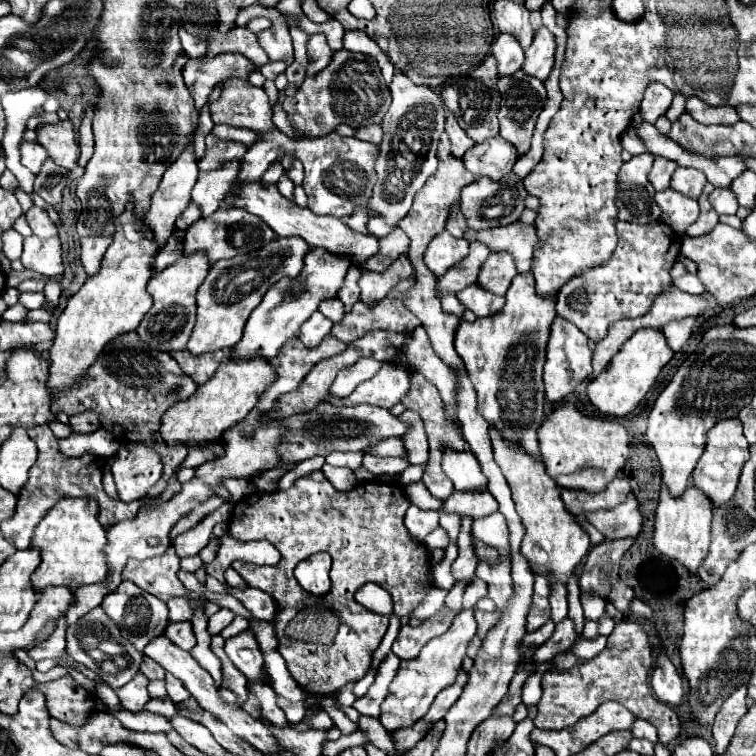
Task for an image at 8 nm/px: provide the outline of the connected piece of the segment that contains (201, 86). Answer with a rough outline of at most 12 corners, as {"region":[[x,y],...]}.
{"region":[[239,53],[189,59],[185,85],[201,109],[213,87],[255,69]]}

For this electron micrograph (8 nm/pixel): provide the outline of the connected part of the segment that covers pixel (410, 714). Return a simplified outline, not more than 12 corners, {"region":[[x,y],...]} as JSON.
{"region":[[463,609],[399,665],[379,721],[409,727],[455,683],[477,631]]}

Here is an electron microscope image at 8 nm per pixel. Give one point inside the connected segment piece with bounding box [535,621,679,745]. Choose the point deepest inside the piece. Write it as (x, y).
(621, 673)

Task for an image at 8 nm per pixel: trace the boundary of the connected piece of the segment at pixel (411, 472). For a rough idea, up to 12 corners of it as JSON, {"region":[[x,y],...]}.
{"region":[[409,465],[399,483],[405,485],[421,480],[425,465]]}

